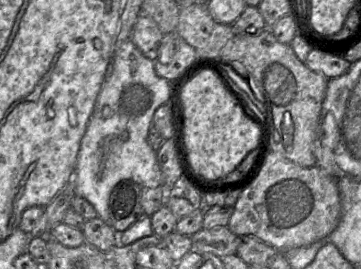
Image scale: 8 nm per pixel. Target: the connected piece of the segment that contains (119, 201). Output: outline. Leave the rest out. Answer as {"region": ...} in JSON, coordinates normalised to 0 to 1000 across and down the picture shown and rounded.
{"region":[[[366,669],[332,673],[302,732],[299,833],[338,866],[402,799],[391,762],[393,691]]]}

